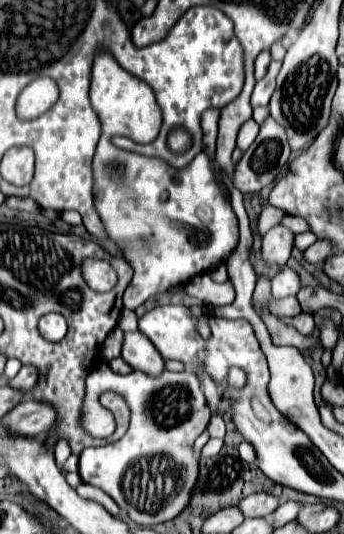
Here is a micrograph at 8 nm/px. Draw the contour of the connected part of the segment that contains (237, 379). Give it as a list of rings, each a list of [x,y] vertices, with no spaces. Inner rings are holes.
[[[231,368],[229,378],[227,378],[227,386],[229,388],[243,388],[243,384],[247,384],[247,374],[241,368]]]

